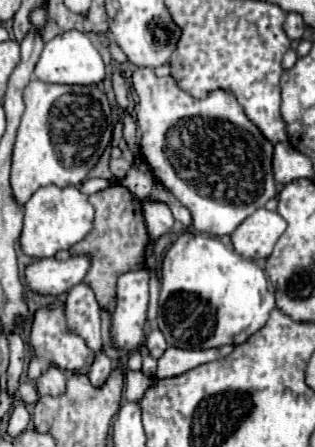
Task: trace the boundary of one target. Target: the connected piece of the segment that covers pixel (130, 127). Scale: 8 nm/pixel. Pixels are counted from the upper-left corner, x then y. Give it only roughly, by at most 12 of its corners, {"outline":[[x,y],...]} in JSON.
{"outline":[[130,115],[124,117],[124,139],[138,155],[136,123]]}

